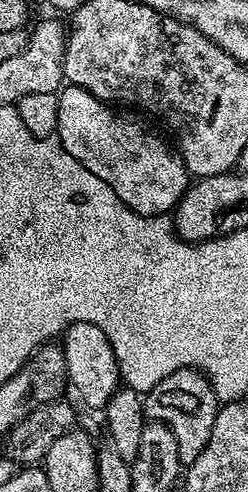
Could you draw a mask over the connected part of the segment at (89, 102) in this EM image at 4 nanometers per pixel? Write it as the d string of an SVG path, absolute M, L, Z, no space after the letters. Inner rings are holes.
M63 85L58 94L58 107L58 141L88 172L96 172L128 209L144 216L166 216L173 211L192 178L186 173L182 155L169 141L157 138L136 119L117 114L111 103L100 101L79 86Z

